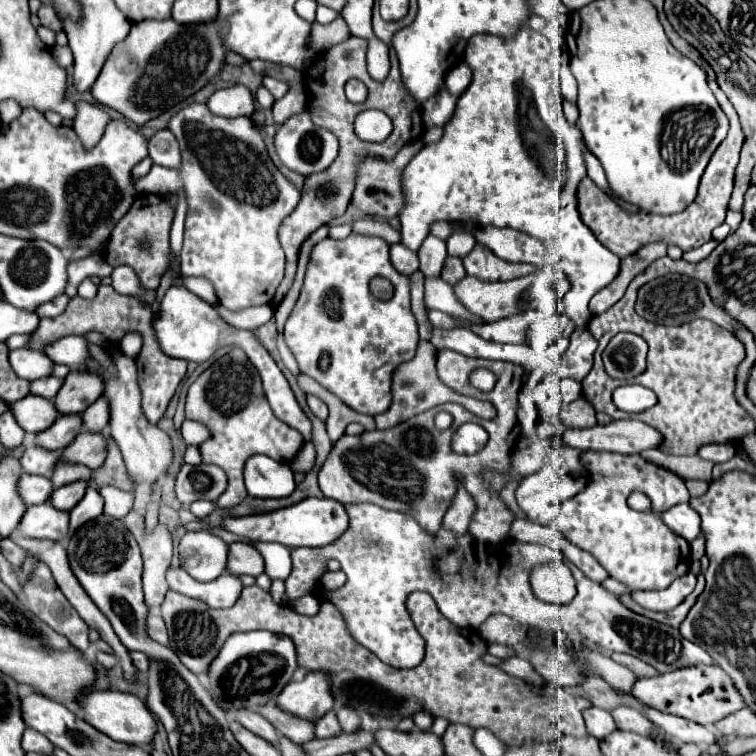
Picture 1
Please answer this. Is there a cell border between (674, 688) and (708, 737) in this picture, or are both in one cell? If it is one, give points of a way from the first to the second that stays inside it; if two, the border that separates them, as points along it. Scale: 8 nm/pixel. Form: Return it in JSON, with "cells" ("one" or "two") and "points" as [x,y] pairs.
{"cells":"two","points":[[640,707],[653,707],[658,711],[683,717],[688,719],[688,721],[700,723],[700,725],[713,727]]}

